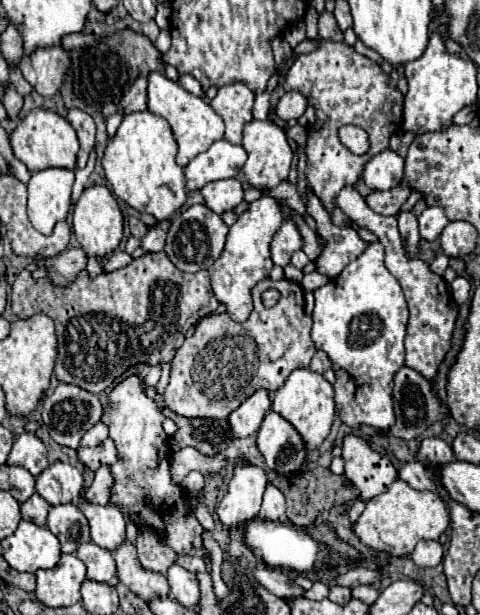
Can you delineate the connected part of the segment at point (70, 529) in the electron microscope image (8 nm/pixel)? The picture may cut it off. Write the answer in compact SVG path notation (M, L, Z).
M74 503L50 507L48 529L60 539L62 553L74 553L80 543L90 541L88 519Z

